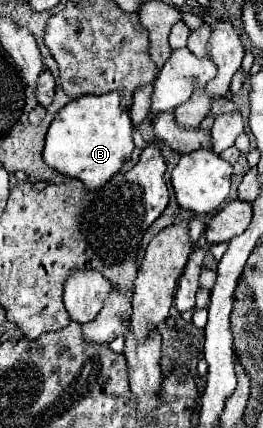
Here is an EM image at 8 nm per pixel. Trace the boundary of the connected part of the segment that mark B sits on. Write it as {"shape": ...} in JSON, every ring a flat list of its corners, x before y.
{"shape":[[118,92,82,96,68,102,52,120,42,158,46,160,46,166,56,172,80,180,86,190,98,190,122,168,126,160,130,160,134,150,132,128,130,112,120,108]]}

